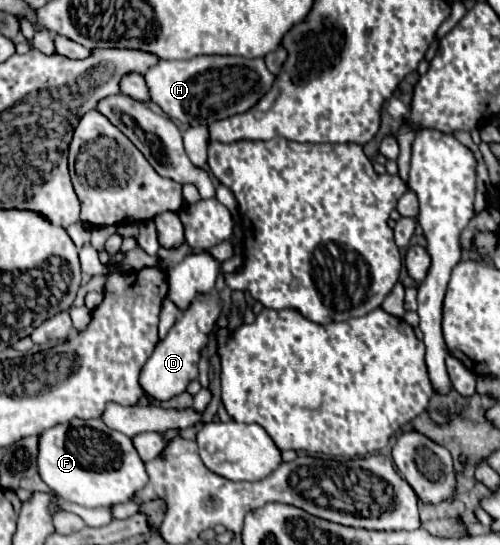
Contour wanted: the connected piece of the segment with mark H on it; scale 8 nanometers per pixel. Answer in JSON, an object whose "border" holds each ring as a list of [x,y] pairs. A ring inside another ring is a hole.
{"border":[[[195,56],[191,60],[159,60],[147,70],[145,82],[151,100],[159,104],[171,118],[189,122],[191,126],[207,126],[215,120],[229,118],[249,110],[273,82],[273,74],[261,58],[241,56]]]}

